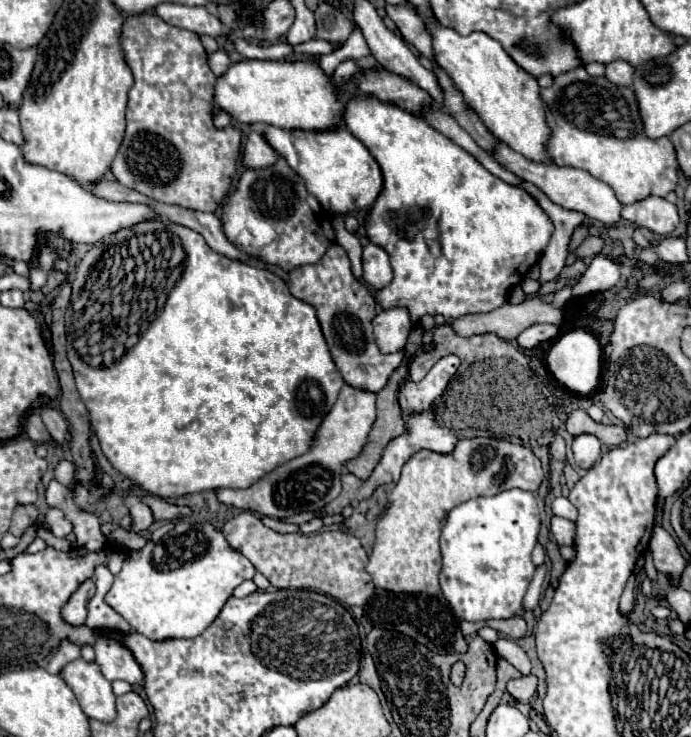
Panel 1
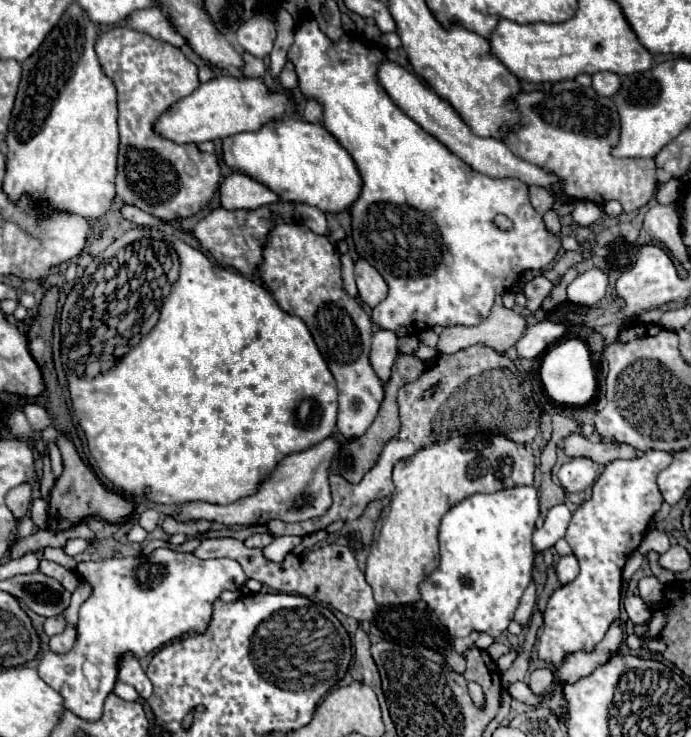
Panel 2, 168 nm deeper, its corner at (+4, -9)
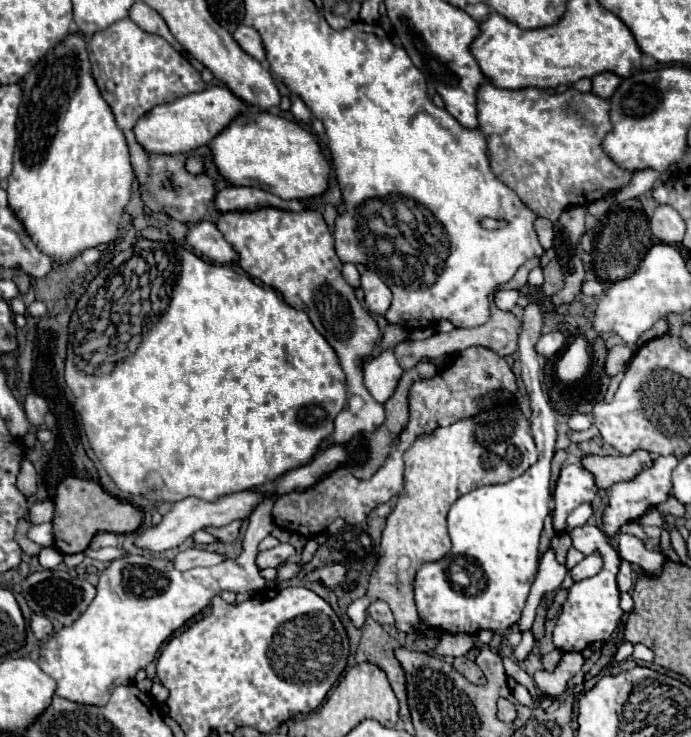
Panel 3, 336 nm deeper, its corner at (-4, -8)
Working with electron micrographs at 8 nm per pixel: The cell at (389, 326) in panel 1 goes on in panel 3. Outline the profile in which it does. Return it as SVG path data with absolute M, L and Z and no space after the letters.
M383 349L377 357L373 357L371 361L365 363L363 375L365 375L365 387L371 391L371 395L379 403L385 403L393 395L401 375L403 375L403 369L401 369L393 349Z

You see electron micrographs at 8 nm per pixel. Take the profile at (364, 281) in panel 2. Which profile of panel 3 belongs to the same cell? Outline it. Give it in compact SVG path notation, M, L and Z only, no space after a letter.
M365 269L361 273L361 289L364 292L365 306L371 313L385 315L387 307L391 305L391 289L375 275L373 271Z

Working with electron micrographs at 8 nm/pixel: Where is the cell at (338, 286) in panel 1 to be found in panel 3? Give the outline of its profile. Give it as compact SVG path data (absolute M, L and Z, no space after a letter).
M263 207L259 211L221 213L217 227L237 249L239 267L251 277L279 291L287 305L309 315L313 327L327 339L339 357L347 375L347 405L335 419L335 431L323 449L331 443L347 443L357 433L371 433L385 421L385 411L363 383L363 361L373 355L379 341L379 325L357 301L351 285L341 275L341 259L335 253L335 241L323 217L317 211L283 211Z

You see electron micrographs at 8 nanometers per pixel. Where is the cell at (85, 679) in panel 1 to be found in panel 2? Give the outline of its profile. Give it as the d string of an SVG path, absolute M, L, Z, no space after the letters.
M157 548L153 554L147 554L147 556L145 556L145 554L139 554L139 556L129 556L129 558L107 558L107 560L95 560L95 562L81 562L81 564L77 566L77 572L79 572L83 578L87 578L87 582L91 584L91 596L81 604L81 610L79 610L79 626L77 626L77 640L75 640L75 646L73 646L73 650L67 652L67 654L55 654L55 652L51 652L51 650L45 652L43 658L41 658L39 664L37 664L37 672L39 672L39 676L41 676L53 690L57 690L57 692L63 696L63 706L65 706L67 710L71 710L73 714L85 718L85 720L99 720L99 716L101 716L101 712L103 712L103 702L105 702L107 694L109 694L109 692L115 688L115 684L117 684L117 662L121 660L123 654L131 652L131 654L135 654L137 658L143 658L143 656L147 656L149 652L161 648L165 642L171 642L171 640L179 638L181 634L187 634L187 632L205 632L207 626L209 626L209 620L211 620L213 602L219 598L219 594L221 594L223 590L239 590L239 586L247 580L247 576L245 576L245 572L243 572L243 568L241 568L239 562L233 562L233 560L229 560L229 558L199 560L199 558L193 556L193 554L177 554L177 552L173 552L171 548Z

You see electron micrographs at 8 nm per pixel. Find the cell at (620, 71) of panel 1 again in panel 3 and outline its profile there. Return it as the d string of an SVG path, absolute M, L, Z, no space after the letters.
M599 73L593 77L593 89L591 91L603 99L611 99L611 95L619 87L619 83L621 83L621 79L615 73Z

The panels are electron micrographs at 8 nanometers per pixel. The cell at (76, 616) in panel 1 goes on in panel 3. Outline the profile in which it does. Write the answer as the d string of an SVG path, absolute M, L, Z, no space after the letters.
M33 615L31 617L31 631L35 633L37 639L45 639L53 633L53 623L45 615Z

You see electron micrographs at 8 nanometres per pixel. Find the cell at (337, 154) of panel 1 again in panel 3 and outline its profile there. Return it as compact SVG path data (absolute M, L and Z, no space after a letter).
M267 111L239 115L211 141L211 151L219 173L233 185L259 187L281 199L319 197L329 189L331 161L325 157L317 137L297 121Z

